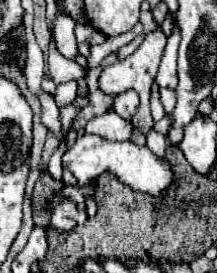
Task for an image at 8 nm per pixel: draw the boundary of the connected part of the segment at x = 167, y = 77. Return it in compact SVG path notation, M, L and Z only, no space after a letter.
M175 24L175 32L167 38L167 46L165 46L165 52L163 52L163 58L159 64L159 72L155 78L155 82L161 88L175 90L175 84L177 84L177 46L179 46L179 30Z

